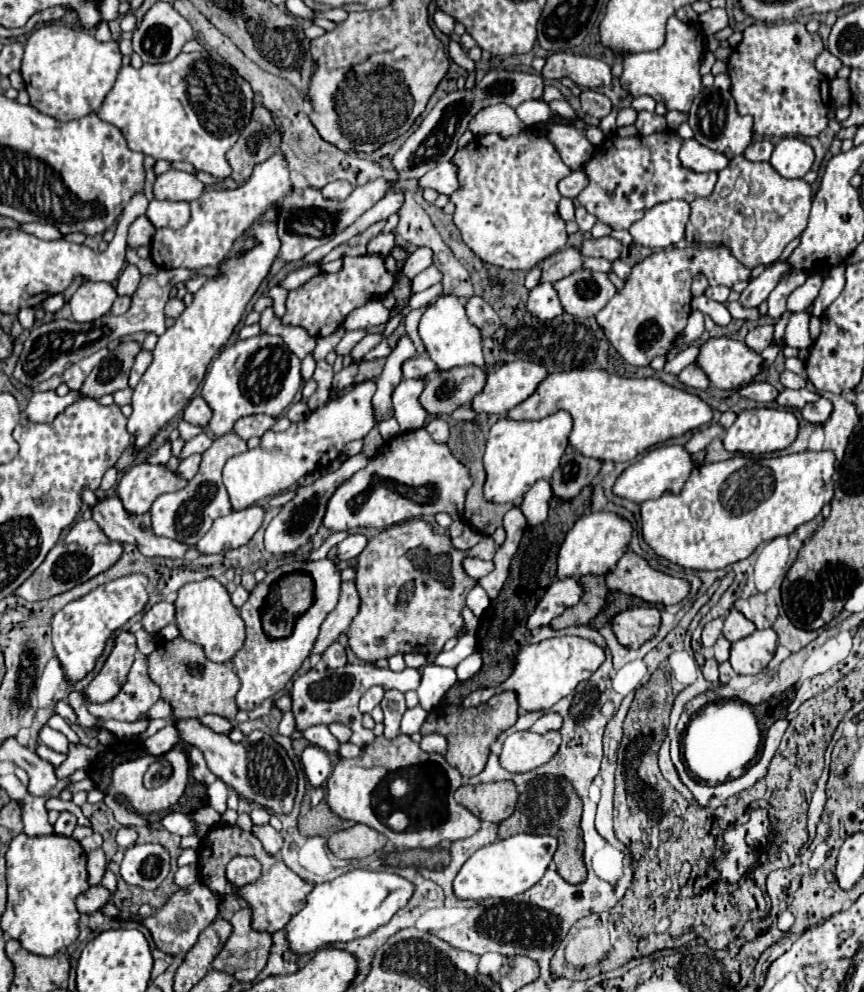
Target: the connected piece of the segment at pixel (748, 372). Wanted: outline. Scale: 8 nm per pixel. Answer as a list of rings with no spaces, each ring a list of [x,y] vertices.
[[[710,337],[700,345],[696,365],[718,389],[740,389],[762,373],[762,357],[752,353],[742,341],[730,337]]]

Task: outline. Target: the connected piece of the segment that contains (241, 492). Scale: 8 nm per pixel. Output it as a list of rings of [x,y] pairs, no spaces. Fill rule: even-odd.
[[[362,381],[354,385],[354,391],[344,393],[338,399],[330,399],[324,407],[312,411],[304,421],[292,423],[288,431],[274,433],[266,431],[260,437],[256,449],[234,455],[224,465],[224,485],[230,495],[232,509],[246,509],[264,497],[274,497],[298,483],[304,475],[324,469],[330,461],[342,453],[344,445],[352,439],[364,439],[374,427],[372,417],[372,395],[376,391],[374,381]]]

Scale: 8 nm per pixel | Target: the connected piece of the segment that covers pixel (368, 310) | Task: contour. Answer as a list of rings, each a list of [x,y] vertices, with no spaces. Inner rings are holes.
[[[372,297],[372,301],[356,307],[344,321],[344,327],[350,329],[370,329],[374,325],[386,323],[390,317],[390,311],[376,299]]]

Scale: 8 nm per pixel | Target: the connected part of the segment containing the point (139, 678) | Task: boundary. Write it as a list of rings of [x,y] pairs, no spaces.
[[[136,653],[136,661],[130,669],[124,689],[102,705],[88,703],[88,711],[102,719],[116,719],[134,723],[160,699],[160,687],[148,677],[148,661],[144,655]]]

